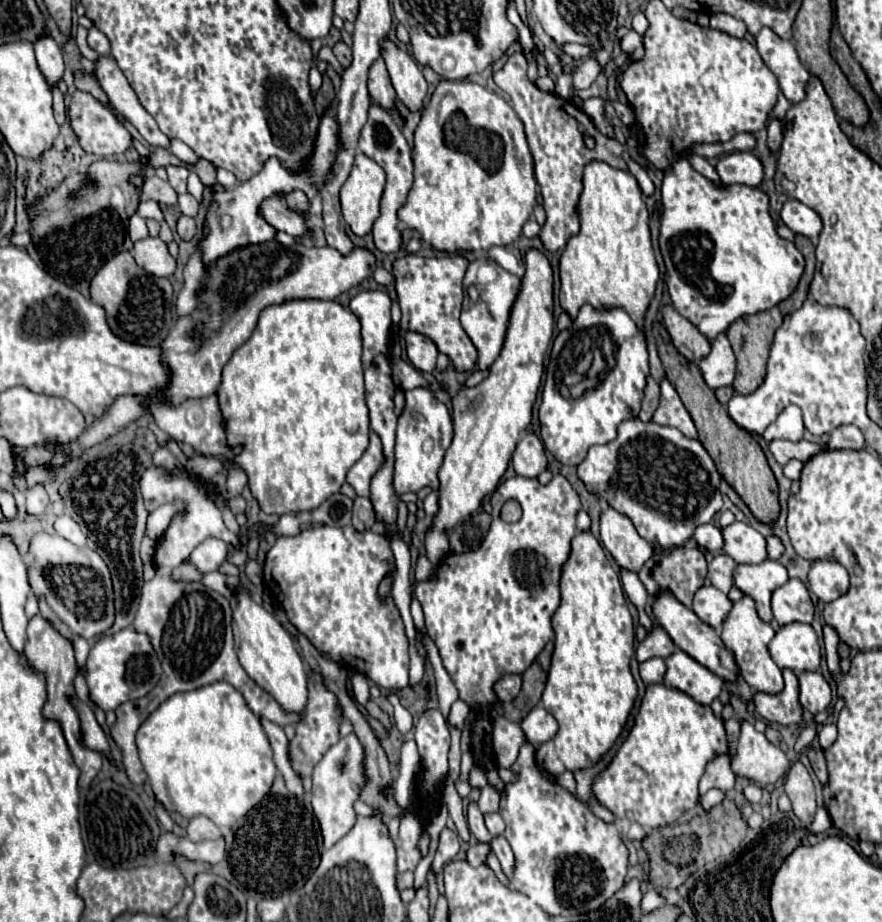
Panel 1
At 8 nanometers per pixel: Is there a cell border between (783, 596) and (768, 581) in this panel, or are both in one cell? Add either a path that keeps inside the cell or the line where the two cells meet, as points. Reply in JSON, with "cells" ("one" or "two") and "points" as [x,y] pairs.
{"cells":"two","points":[[774,624],[775,619],[771,608],[771,596],[772,593],[776,589],[778,589],[778,587],[785,585],[788,582],[789,578]]}

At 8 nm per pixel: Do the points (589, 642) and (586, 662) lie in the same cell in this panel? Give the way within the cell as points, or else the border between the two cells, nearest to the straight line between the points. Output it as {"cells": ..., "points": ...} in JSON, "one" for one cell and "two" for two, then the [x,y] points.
{"cells":"one","points":[[588,652]]}

